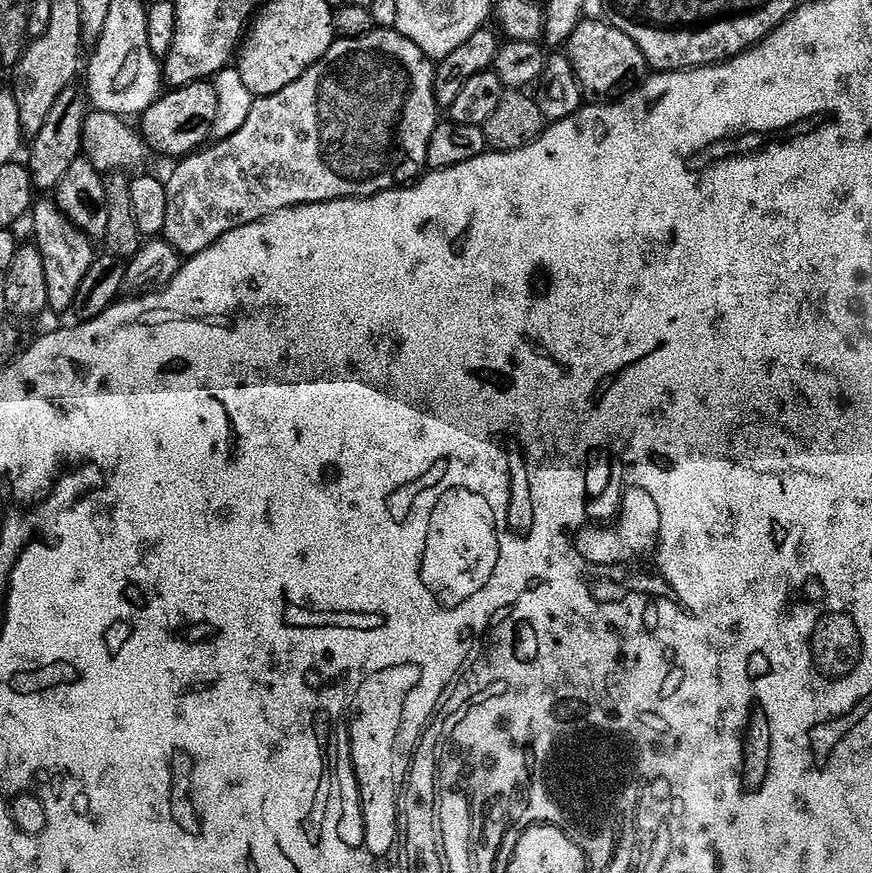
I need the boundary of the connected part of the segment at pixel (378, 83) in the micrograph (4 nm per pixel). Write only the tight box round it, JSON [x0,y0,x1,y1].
[162,30,438,257]

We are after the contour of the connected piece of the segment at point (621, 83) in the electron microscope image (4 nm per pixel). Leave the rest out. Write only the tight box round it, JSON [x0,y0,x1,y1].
[568,19,649,97]

